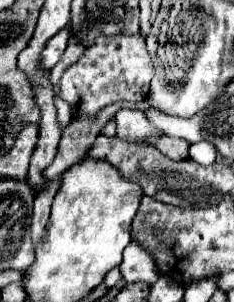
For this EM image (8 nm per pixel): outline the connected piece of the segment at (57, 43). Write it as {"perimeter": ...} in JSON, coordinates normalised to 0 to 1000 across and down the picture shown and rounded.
{"perimeter":[[[269,96],[269,103],[252,103],[244,116],[226,116],[226,123],[201,136],[201,149],[192,149],[192,162],[184,162],[184,215],[192,215],[192,222],[226,222],[226,215],[261,195],[261,175],[269,175],[278,156],[286,156],[286,129],[295,129],[295,103]]]}

